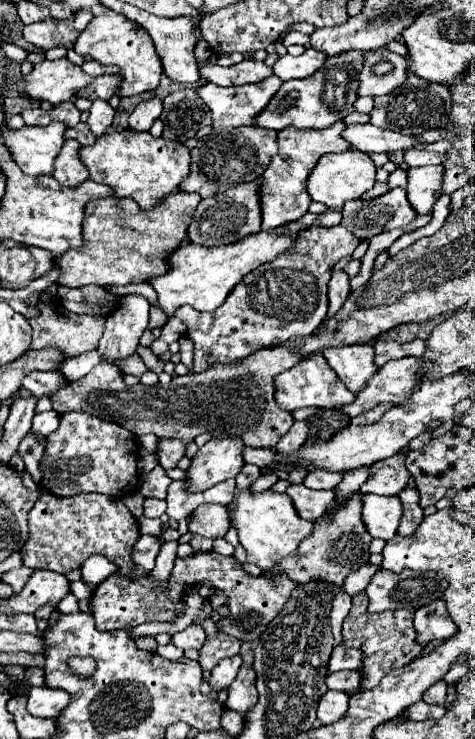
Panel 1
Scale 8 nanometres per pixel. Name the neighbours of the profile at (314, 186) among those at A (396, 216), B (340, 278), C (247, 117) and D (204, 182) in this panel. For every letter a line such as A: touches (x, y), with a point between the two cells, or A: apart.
A: touches (350, 200)
B: apart
C: apart
D: apart

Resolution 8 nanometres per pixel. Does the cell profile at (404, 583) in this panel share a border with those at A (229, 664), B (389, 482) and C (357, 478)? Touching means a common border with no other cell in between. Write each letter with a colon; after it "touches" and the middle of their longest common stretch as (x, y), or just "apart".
A: apart
B: apart
C: apart

